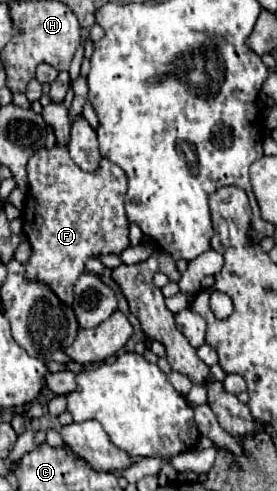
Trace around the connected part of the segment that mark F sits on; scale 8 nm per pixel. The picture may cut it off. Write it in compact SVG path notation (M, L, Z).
M66 145L36 151L28 161L28 189L22 207L22 231L32 247L32 255L24 265L28 281L44 281L66 305L72 305L72 287L86 271L86 261L98 255L120 255L128 247L128 219L124 213L124 197L128 189L126 173L108 161L100 159L96 171L82 171L70 157Z

